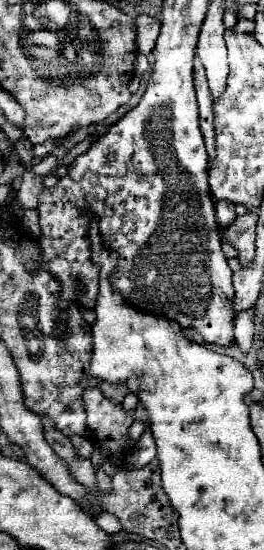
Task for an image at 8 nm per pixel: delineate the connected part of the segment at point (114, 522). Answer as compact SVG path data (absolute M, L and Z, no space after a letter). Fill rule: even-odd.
M103 512L101 516L97 516L95 522L97 522L107 534L119 534L119 532L123 530L121 524L119 524L119 520L117 520L113 514L109 514L109 512Z

